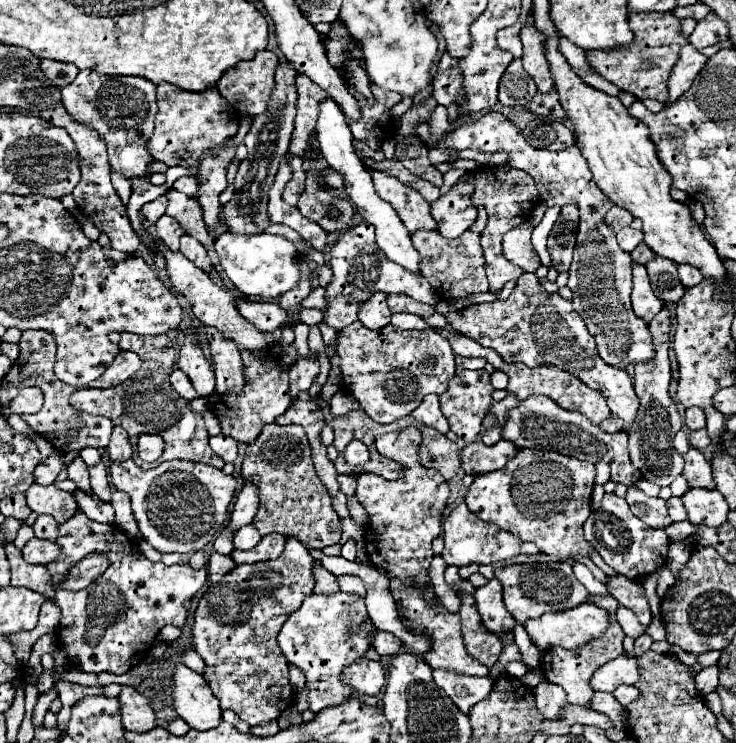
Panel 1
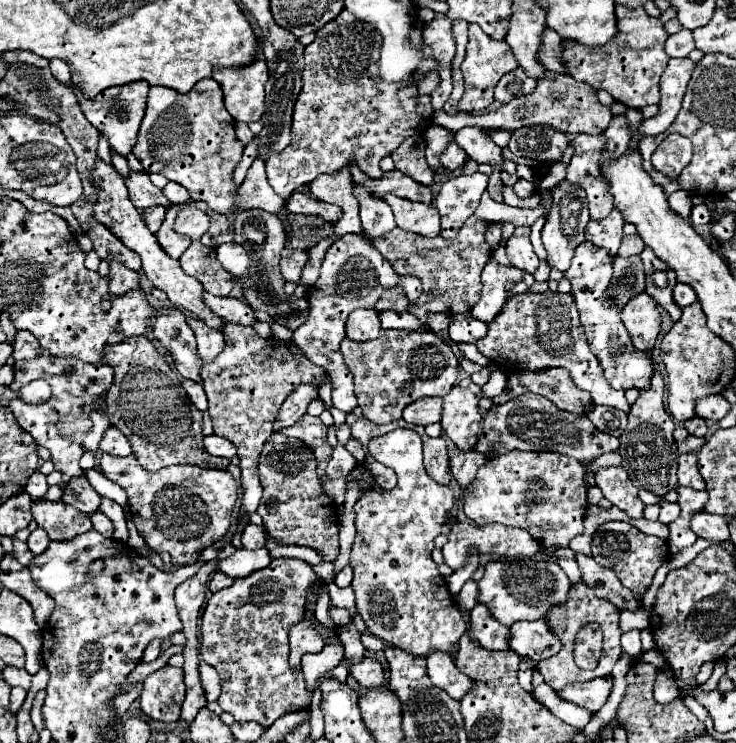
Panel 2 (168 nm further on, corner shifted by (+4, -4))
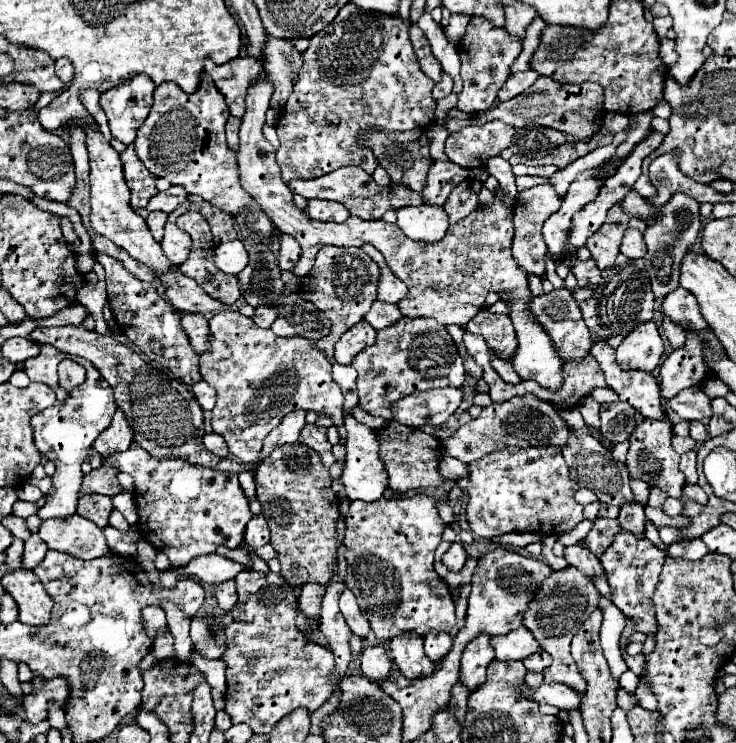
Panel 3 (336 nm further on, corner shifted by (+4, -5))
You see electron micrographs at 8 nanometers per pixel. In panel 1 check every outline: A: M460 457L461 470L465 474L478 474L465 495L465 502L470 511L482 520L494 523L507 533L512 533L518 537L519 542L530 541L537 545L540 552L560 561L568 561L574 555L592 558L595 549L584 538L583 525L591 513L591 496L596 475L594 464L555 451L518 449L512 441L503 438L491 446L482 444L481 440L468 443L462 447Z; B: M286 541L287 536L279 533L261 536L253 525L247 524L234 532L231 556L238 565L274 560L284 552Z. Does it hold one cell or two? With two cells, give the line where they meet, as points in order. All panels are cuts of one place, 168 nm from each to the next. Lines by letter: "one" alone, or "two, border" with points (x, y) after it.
A: two, border (519, 449), (500, 468), (478, 474)
B: two, border (262, 536), (251, 548), (233, 550)

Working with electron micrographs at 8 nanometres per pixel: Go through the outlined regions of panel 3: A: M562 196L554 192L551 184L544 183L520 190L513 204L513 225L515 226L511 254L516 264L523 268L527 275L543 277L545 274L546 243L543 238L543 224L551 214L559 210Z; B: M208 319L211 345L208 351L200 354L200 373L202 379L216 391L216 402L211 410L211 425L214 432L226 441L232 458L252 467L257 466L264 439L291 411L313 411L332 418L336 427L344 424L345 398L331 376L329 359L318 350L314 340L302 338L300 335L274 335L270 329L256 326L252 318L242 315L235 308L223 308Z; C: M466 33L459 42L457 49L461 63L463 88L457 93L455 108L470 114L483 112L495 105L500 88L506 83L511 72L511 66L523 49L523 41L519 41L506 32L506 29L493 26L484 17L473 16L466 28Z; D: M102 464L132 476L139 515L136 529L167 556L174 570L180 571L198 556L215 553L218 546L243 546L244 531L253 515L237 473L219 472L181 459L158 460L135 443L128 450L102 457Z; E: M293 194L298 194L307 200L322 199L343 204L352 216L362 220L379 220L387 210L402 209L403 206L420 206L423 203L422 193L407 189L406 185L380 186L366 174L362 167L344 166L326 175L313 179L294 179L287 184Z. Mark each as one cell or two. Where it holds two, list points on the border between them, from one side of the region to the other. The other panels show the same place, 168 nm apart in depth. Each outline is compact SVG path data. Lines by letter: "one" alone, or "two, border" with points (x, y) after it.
A: one
B: one
C: one
D: one
E: one

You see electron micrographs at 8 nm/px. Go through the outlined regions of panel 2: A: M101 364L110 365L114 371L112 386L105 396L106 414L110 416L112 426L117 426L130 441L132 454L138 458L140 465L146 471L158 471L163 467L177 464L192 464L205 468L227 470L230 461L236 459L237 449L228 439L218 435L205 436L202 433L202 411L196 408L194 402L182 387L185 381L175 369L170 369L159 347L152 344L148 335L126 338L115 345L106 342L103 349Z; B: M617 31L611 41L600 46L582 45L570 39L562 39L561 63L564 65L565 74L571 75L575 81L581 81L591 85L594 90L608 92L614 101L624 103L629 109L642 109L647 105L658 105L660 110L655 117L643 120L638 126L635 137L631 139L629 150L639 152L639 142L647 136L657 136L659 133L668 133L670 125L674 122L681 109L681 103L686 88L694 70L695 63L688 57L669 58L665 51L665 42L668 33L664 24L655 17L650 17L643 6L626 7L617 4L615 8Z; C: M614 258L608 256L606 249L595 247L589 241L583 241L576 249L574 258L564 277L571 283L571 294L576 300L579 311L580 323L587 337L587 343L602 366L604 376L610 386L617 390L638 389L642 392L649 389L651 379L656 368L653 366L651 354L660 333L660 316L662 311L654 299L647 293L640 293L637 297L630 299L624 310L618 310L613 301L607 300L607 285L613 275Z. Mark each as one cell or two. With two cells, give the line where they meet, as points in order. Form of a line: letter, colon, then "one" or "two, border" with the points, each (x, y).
A: two, border (205, 436), (202, 439), (202, 444), (208, 452), (218, 457), (227, 457), (230, 460)
B: two, border (669, 58), (658, 81), (658, 103)
C: two, border (621, 310), (621, 322), (629, 335), (630, 343), (639, 351), (650, 356)

